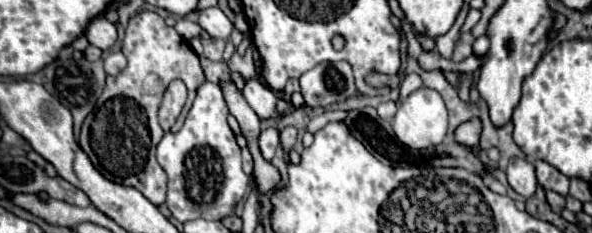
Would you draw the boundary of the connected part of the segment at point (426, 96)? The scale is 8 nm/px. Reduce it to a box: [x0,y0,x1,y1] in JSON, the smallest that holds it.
[391,87,449,149]

